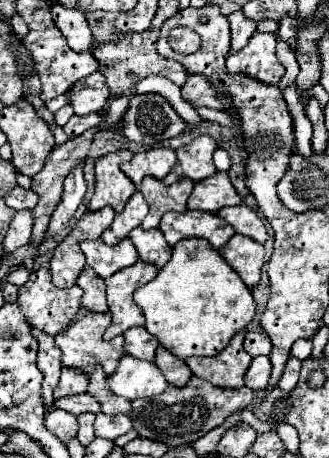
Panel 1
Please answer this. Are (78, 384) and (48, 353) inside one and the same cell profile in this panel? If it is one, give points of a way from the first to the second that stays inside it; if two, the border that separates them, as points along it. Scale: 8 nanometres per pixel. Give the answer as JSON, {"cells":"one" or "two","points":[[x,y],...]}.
{"cells":"two","points":[[54,400],[53,392],[54,389],[57,387],[57,384],[59,383],[62,367]]}

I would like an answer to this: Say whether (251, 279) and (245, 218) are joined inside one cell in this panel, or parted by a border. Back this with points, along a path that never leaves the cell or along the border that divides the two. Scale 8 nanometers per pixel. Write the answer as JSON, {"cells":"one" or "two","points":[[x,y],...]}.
{"cells":"two","points":[[236,233],[241,234],[241,236],[247,236],[247,238],[251,238],[251,240],[255,240],[255,242],[258,242],[259,244],[263,245]]}

